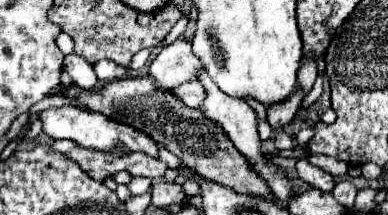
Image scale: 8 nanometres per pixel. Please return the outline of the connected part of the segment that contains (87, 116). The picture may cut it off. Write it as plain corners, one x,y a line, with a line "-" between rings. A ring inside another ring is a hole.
58,107
58,109
46,109
40,113
40,119
44,121
44,133
52,139
72,139
80,147
96,149
96,151
110,151
118,141
122,141
130,151
144,151
152,157
158,157
158,145
148,139
148,135
136,131
134,127
124,127
122,123
114,123
114,119
108,119
106,115
96,115
92,111
82,111
74,107

